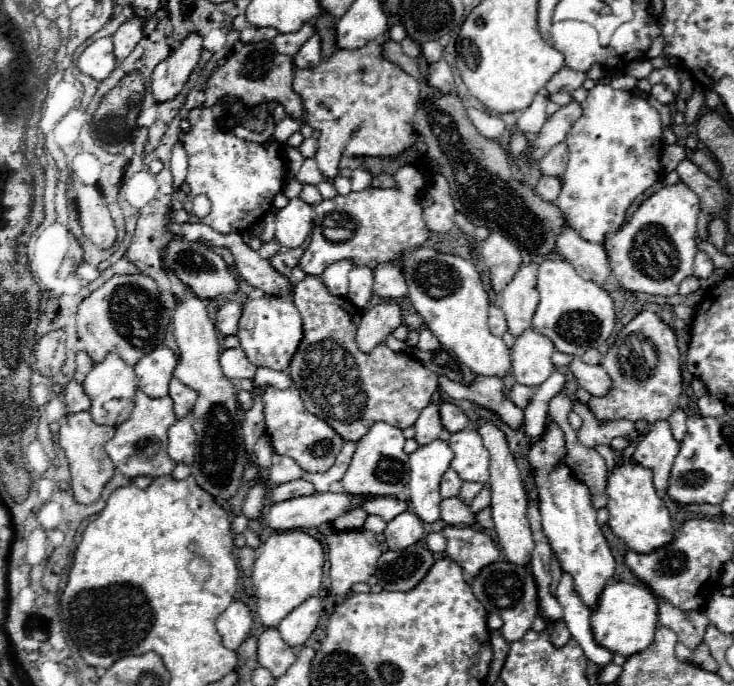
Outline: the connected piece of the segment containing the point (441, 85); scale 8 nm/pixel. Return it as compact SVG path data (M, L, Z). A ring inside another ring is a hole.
M438 60L434 64L430 64L430 76L428 76L428 82L438 88L440 92L448 94L448 92L454 92L454 78L452 78L452 70L450 66L446 64L446 60Z

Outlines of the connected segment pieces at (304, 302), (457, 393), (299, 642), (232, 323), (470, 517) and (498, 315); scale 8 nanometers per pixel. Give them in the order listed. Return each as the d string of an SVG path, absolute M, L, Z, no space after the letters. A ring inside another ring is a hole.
M306 276L298 284L292 286L292 302L296 304L300 316L302 316L302 330L304 336L300 340L300 346L290 362L290 376L294 386L300 390L300 396L304 400L304 406L314 416L326 420L344 440L358 442L372 424L386 422L400 430L412 426L420 412L430 404L432 394L438 390L438 376L430 372L426 366L420 364L412 354L392 352L386 344L378 344L372 352L362 352L356 346L356 312L354 304L342 296L330 296L326 292L326 286L318 276Z
M442 376L440 390L452 400L468 400L480 408L492 410L512 430L524 426L524 410L506 396L504 382L498 376L476 376L472 384L456 384Z
M312 596L298 608L294 608L278 626L280 636L290 648L300 648L308 640L308 636L314 632L318 620L322 616L322 602Z
M228 302L218 310L214 324L218 330L222 330L222 336L232 336L238 332L240 314L242 314L242 304L238 302Z
M446 498L440 504L440 520L444 520L448 526L470 526L474 524L474 514L460 498Z
M490 306L490 316L488 316L488 326L490 326L490 332L494 336L502 336L506 332L506 318L504 318L504 312L498 308L498 306Z

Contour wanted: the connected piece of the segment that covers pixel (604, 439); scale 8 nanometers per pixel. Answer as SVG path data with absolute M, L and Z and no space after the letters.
M572 398L572 410L576 414L582 416L582 428L578 430L578 440L588 446L588 448L594 448L598 444L610 444L612 438L616 436L624 436L628 442L634 442L634 436L638 436L636 428L634 428L634 422L630 420L620 420L620 422L606 422L606 424L600 424L588 410L586 406Z

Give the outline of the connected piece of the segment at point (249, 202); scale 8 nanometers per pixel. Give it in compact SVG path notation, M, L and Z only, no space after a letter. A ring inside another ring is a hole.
M216 104L212 108L194 108L188 116L192 130L188 134L180 134L180 142L188 154L186 182L192 188L184 210L190 214L192 222L202 222L220 234L246 232L258 224L272 210L272 200L282 190L286 178L286 164L280 156L280 144L262 148L260 144L236 138L232 134L232 120L220 122L226 110L226 104ZM198 194L208 196L212 202L212 210L204 218L196 218L192 212L192 198Z

